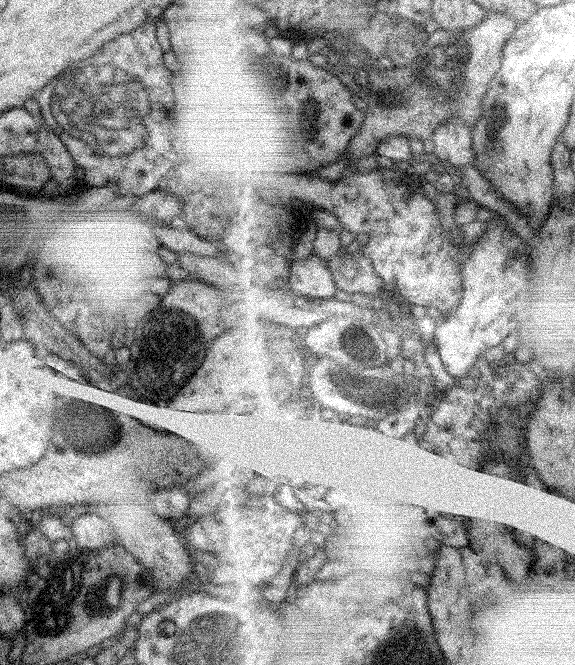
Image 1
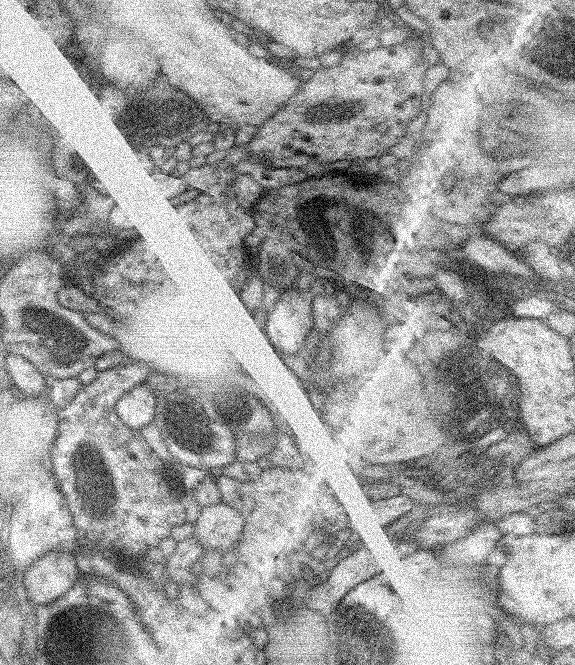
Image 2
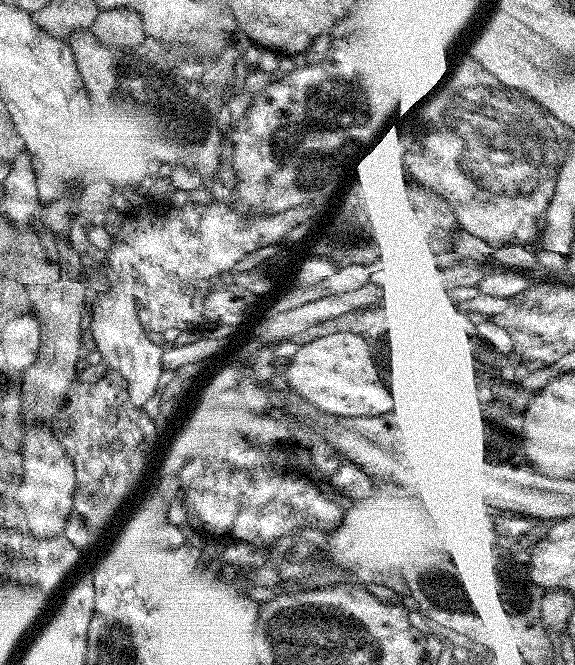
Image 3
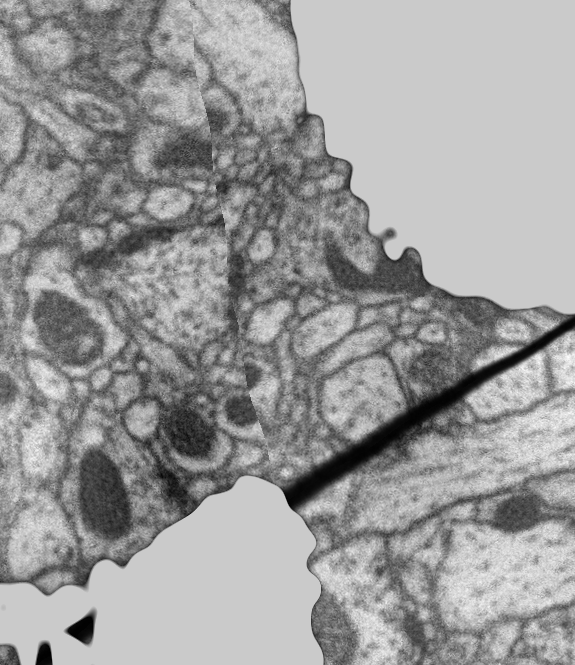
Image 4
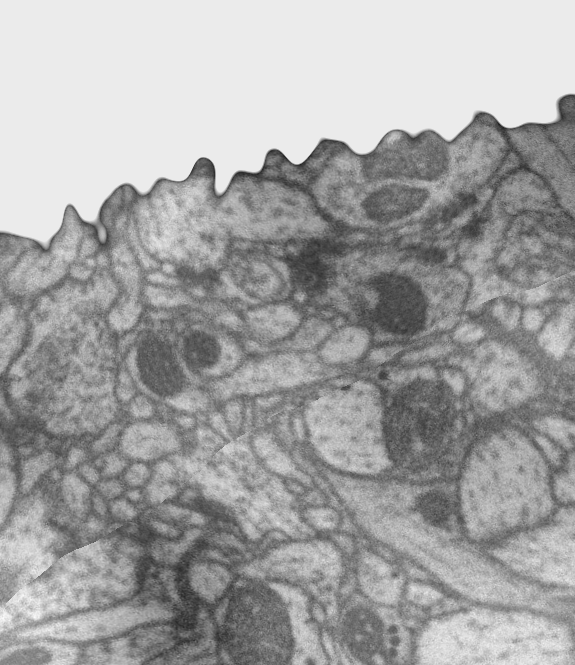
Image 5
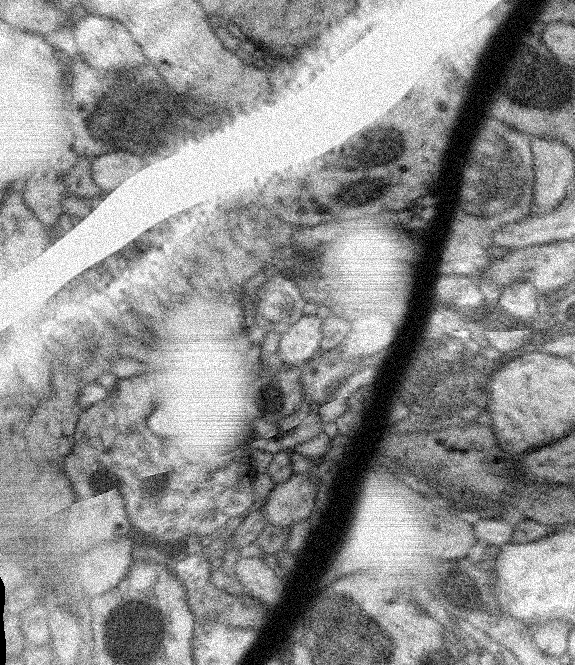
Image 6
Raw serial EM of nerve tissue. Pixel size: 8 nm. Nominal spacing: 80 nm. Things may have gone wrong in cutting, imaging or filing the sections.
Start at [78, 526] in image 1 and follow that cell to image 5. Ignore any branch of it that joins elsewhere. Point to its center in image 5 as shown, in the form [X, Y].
[384, 583]

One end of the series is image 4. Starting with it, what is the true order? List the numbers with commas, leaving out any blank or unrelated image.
4, 2, 6, 5, 3, 1

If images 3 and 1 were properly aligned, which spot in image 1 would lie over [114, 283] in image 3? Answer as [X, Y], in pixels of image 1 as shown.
[465, 266]

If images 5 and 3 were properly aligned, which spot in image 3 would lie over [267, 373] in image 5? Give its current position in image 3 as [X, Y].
[263, 335]

